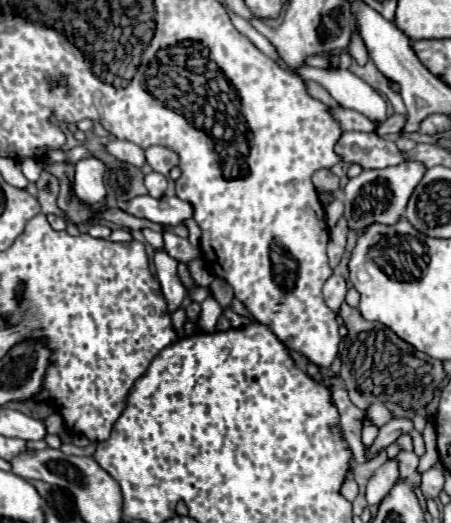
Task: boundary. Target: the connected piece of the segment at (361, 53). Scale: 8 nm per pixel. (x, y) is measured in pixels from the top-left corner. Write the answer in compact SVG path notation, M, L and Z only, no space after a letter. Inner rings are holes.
M353 33L353 37L351 37L351 43L349 43L349 53L351 53L351 57L357 61L357 65L361 65L361 67L369 61L367 49L365 49L365 45L361 43L361 37L359 37L357 33Z

